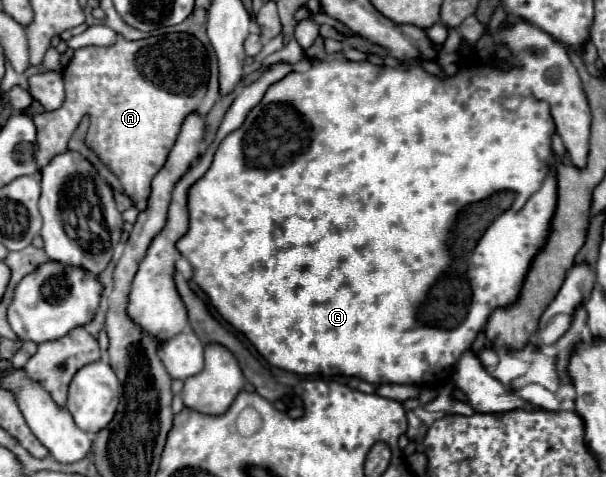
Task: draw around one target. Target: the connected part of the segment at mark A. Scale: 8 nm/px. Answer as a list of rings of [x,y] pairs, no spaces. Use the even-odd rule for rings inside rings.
[[[170,33],[170,37],[146,37],[134,43],[118,35],[116,43],[110,47],[76,49],[72,61],[66,65],[62,75],[66,95],[76,95],[76,99],[84,99],[84,103],[88,103],[90,129],[86,135],[86,143],[96,151],[102,163],[106,163],[114,171],[124,187],[124,193],[142,211],[150,197],[150,183],[154,175],[164,167],[184,119],[198,109],[206,93],[210,77],[206,47],[200,39],[188,33]]]

